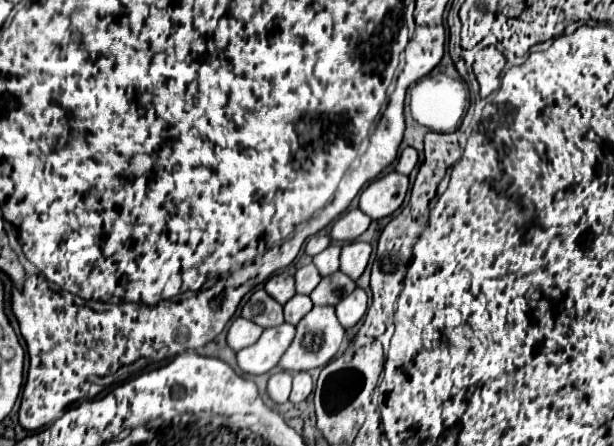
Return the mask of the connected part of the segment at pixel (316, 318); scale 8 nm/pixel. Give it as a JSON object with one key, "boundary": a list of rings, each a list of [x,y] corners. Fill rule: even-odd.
{"boundary":[[[314,307],[296,325],[296,337],[294,337],[292,345],[288,347],[288,351],[282,355],[278,367],[282,371],[288,371],[288,373],[302,373],[302,371],[310,371],[310,369],[316,369],[316,367],[324,367],[338,353],[342,339],[344,339],[344,329],[336,319],[334,307]]]}

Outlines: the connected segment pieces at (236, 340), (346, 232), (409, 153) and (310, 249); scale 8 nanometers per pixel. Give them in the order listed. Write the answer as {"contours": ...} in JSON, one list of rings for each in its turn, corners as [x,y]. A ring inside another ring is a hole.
{"contours":[[[[238,317],[228,329],[228,345],[232,351],[240,351],[244,347],[254,345],[260,339],[260,335],[262,335],[262,329],[256,323]]],[[[352,209],[346,211],[334,225],[330,231],[330,237],[334,241],[354,241],[358,239],[370,225],[370,217],[364,215],[360,209]]],[[[406,147],[396,163],[396,171],[402,175],[410,175],[410,171],[414,169],[414,165],[418,163],[418,153],[414,147]]],[[[314,235],[314,237],[308,239],[304,251],[314,257],[314,255],[318,255],[320,251],[324,251],[328,245],[330,245],[330,237],[328,237],[328,235]]]]}

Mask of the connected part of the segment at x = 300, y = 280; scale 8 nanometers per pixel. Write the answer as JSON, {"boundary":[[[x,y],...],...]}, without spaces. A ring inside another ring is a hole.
{"boundary":[[[310,263],[306,267],[300,267],[296,271],[296,293],[300,295],[310,295],[314,291],[314,287],[320,283],[320,273],[316,271],[316,267]]]}

